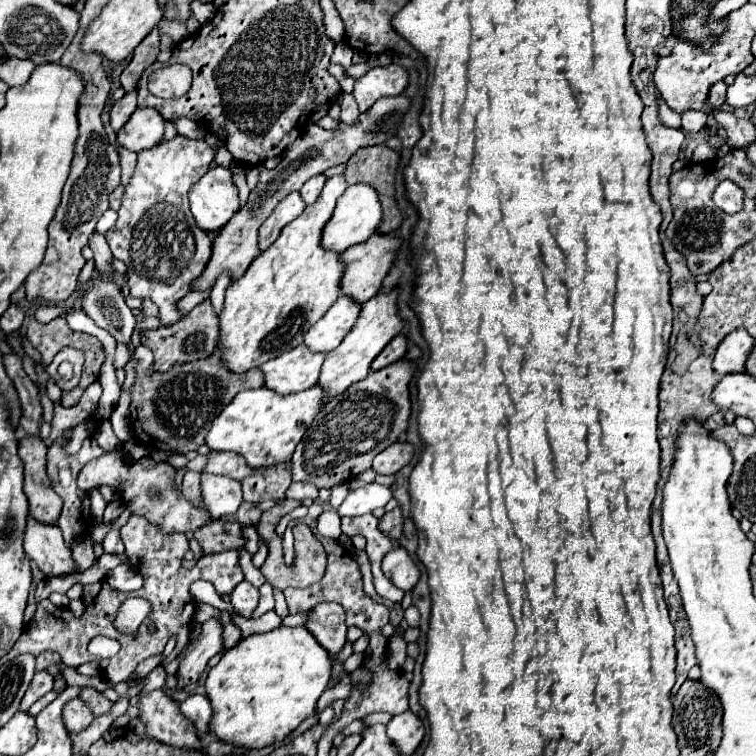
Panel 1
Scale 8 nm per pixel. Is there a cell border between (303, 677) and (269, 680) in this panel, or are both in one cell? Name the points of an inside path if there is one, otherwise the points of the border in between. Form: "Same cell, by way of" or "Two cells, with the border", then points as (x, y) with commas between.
Same cell, by way of (284, 671)

